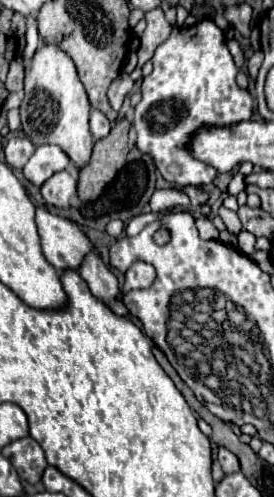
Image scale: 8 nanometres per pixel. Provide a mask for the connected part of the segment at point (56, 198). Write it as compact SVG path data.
M66 170L52 174L40 188L44 200L56 208L66 208L76 194L76 178Z

